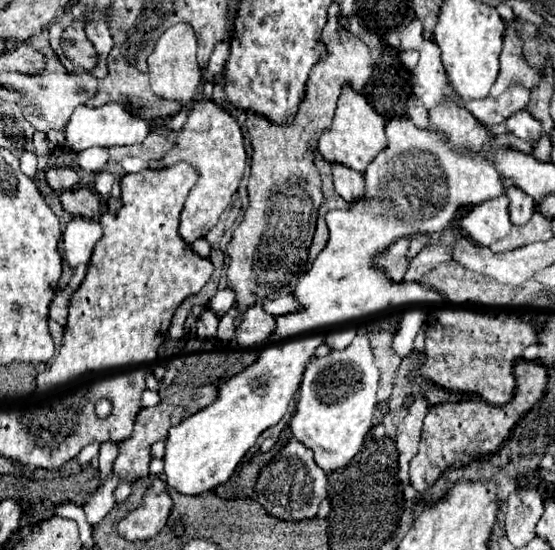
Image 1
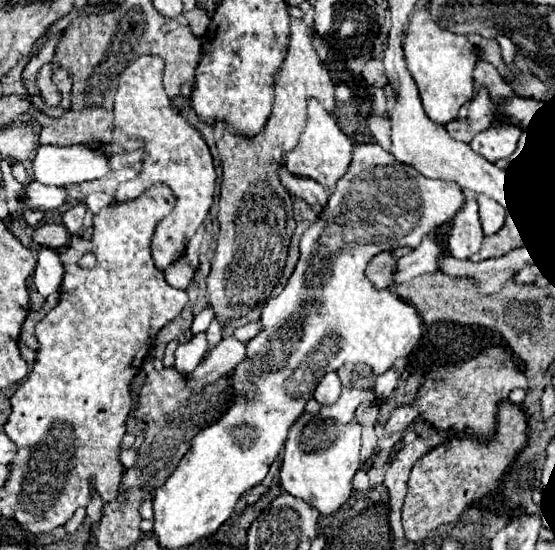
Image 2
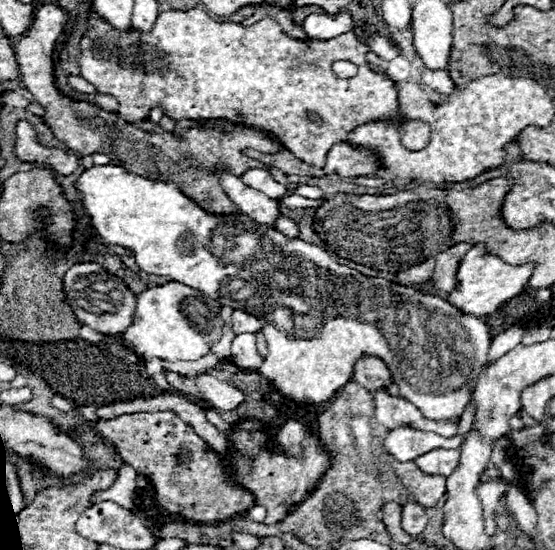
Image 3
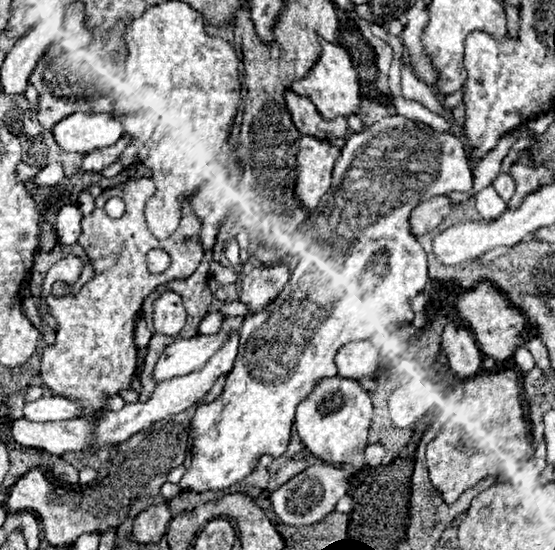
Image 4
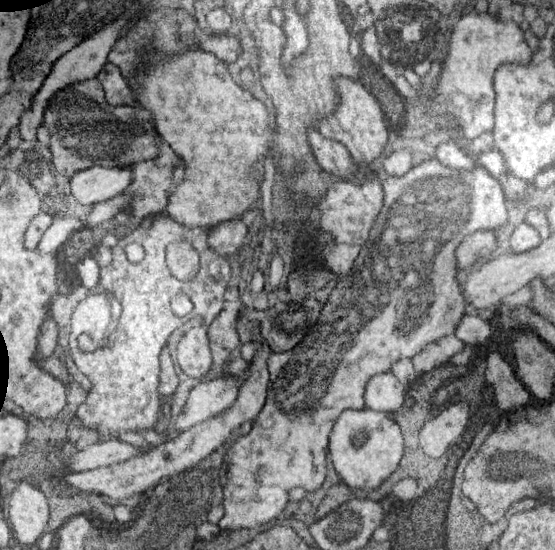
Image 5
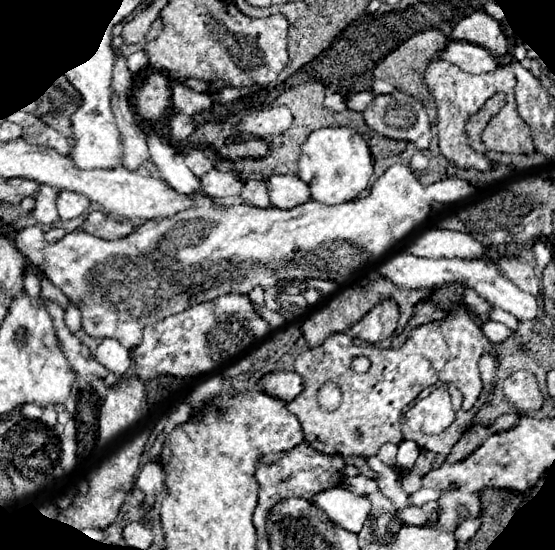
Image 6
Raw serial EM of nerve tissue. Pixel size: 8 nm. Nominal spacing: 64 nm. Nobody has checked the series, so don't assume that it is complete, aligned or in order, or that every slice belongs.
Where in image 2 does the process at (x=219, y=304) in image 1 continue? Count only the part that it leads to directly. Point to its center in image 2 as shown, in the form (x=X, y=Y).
(x=201, y=323)

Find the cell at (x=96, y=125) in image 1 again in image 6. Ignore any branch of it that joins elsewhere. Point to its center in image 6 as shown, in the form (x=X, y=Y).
(x=349, y=511)

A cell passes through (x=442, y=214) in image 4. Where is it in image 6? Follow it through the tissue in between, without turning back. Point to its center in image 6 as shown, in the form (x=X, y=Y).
(x=98, y=222)

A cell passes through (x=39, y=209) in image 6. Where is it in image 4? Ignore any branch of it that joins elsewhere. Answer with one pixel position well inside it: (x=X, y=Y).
(x=506, y=187)

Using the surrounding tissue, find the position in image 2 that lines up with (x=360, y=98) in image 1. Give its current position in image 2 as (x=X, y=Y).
(x=328, y=124)

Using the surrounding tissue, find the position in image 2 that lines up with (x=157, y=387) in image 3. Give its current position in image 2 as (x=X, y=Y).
(x=381, y=482)

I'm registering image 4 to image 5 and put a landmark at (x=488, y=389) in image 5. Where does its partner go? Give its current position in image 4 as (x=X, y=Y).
(x=442, y=348)

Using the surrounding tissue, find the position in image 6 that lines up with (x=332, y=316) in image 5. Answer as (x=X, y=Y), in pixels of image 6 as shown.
(x=270, y=280)

